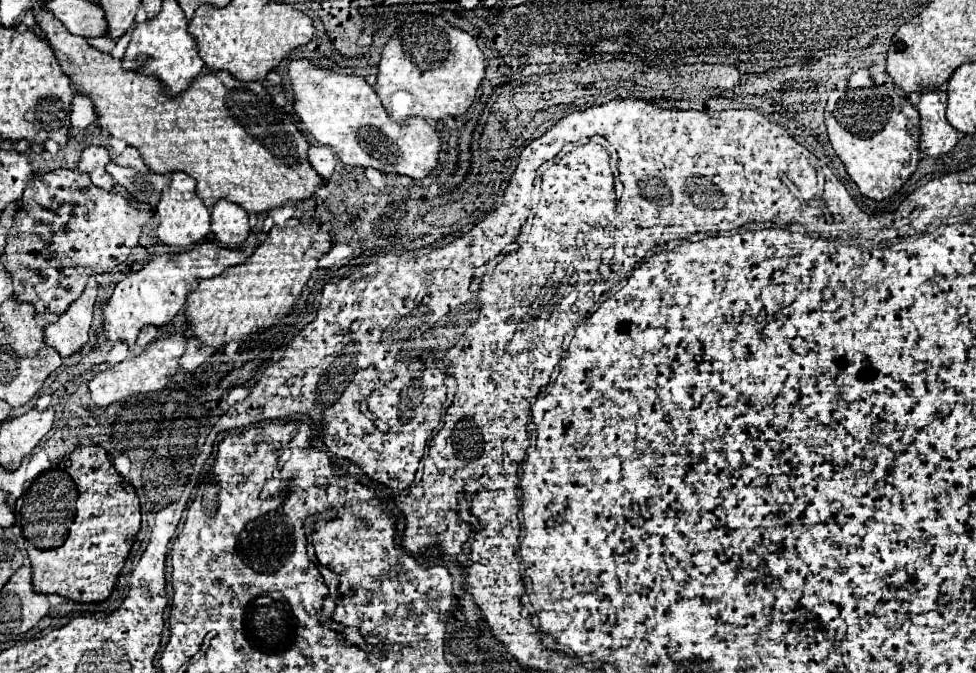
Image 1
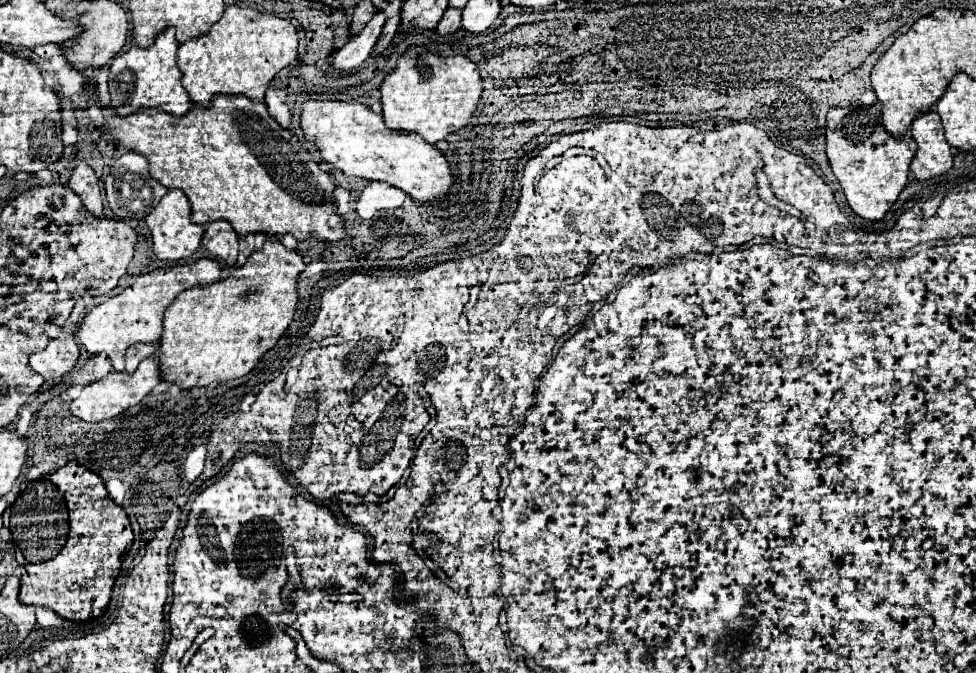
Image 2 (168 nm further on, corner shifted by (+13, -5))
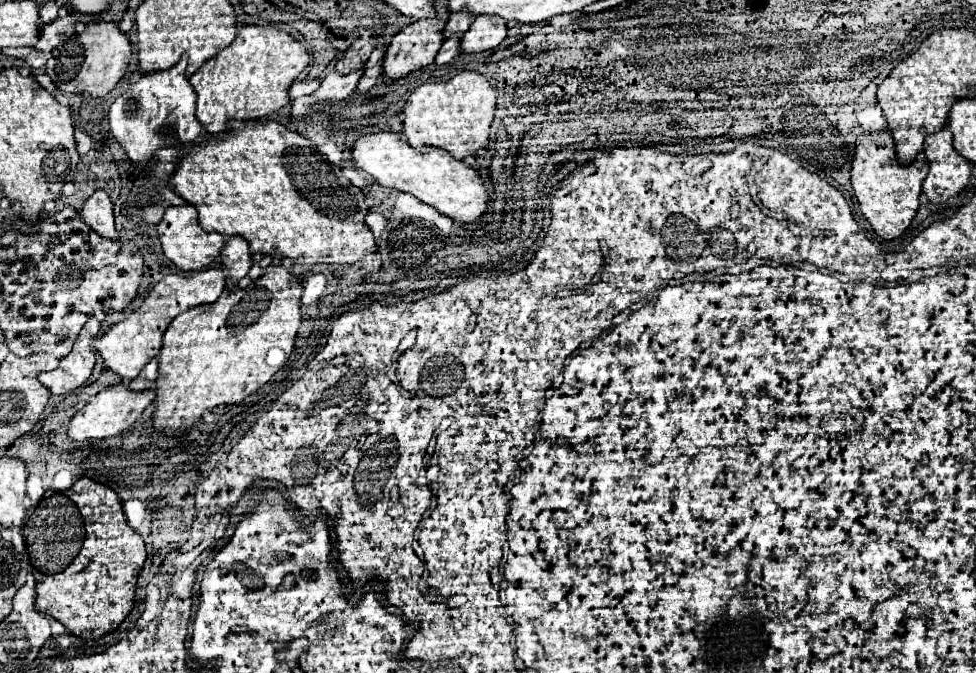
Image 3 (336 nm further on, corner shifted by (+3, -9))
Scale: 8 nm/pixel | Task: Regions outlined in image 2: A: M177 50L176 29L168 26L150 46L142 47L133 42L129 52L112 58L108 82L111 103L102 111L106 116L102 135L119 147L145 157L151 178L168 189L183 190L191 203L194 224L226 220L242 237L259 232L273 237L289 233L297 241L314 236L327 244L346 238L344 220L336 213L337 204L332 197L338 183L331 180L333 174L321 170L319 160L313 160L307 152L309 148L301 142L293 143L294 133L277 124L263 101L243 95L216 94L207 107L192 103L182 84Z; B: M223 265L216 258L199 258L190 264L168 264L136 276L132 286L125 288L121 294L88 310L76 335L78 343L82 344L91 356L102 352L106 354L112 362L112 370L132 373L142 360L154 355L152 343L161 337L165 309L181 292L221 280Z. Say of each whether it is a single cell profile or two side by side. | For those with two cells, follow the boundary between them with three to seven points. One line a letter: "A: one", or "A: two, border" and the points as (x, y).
A: two, border (192, 103), (181, 115), (169, 113), (157, 106), (144, 106), (121, 116), (108, 106)
B: two, border (151, 343), (133, 343), (125, 351), (123, 357), (125, 370)

